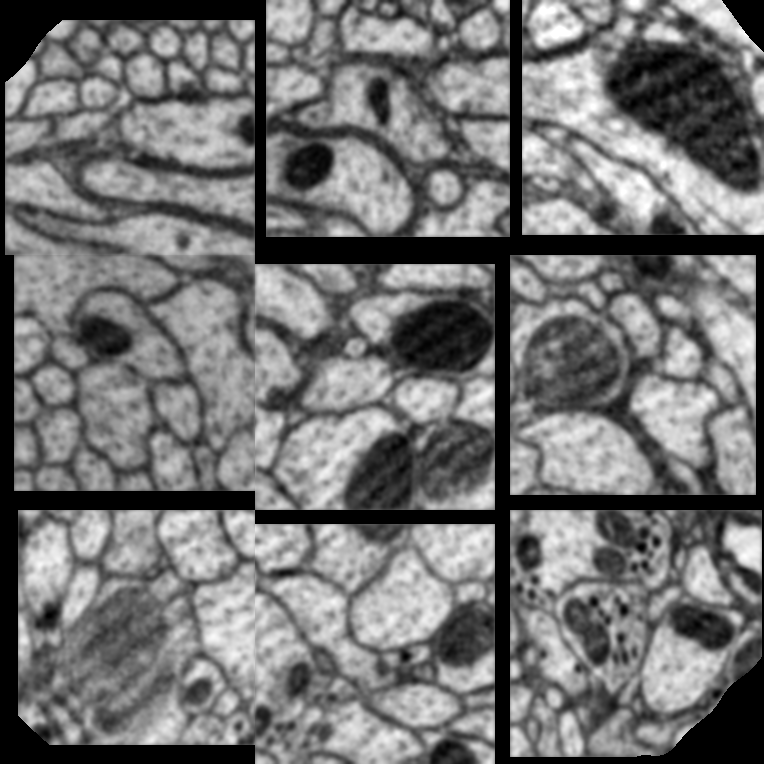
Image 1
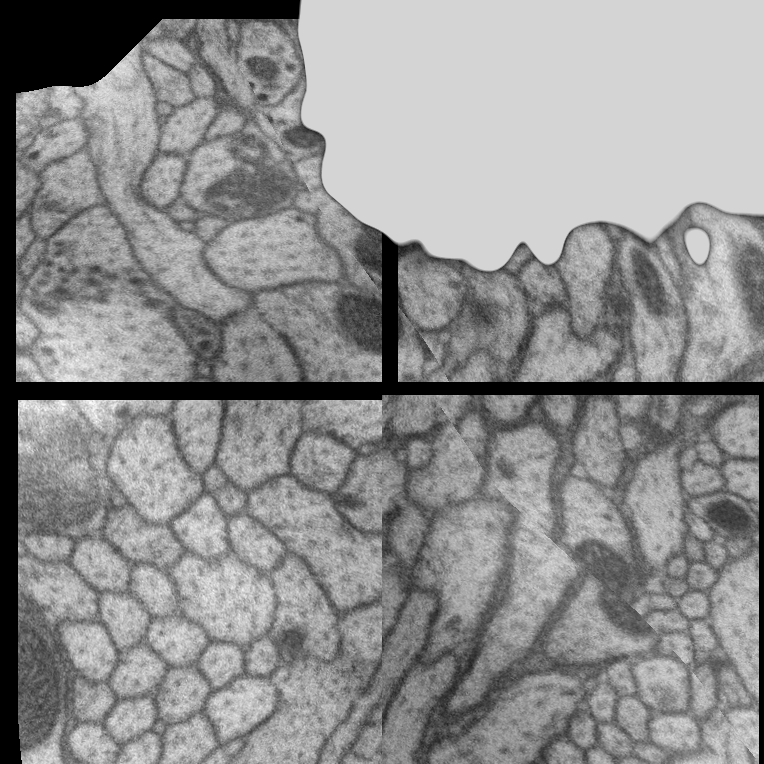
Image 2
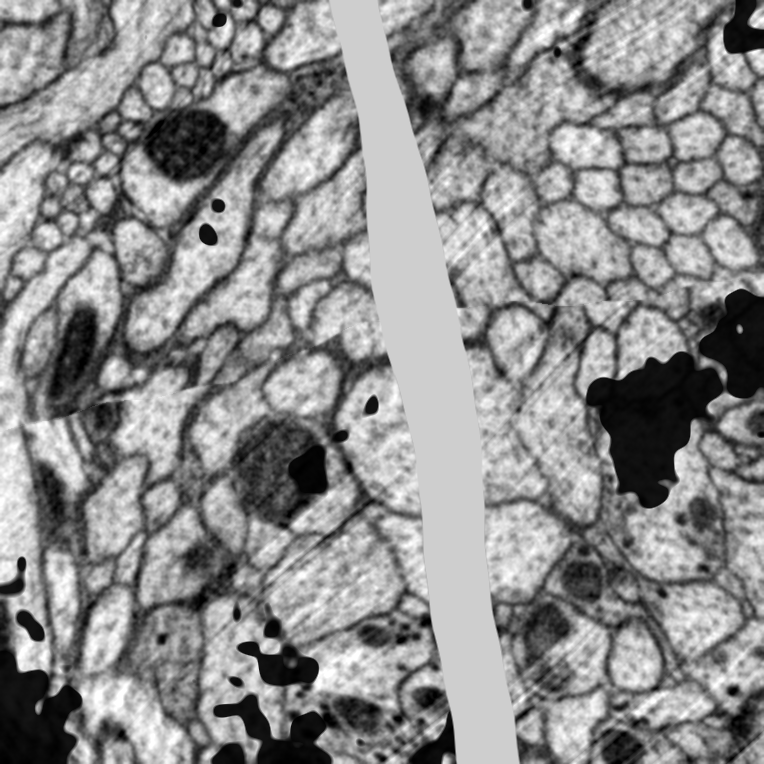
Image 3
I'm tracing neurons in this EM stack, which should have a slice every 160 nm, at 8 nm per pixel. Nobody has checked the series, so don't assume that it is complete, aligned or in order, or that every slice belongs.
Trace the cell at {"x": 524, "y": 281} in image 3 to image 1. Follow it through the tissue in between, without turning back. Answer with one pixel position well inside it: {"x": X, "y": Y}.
{"x": 178, "y": 408}

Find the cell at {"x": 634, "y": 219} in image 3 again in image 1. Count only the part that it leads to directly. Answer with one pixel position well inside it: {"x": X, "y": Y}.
{"x": 59, "y": 430}

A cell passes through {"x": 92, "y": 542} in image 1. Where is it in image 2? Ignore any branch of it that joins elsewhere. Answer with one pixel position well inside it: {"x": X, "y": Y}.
{"x": 99, "y": 563}

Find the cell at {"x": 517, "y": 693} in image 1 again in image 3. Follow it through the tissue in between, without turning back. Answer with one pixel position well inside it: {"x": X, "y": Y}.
{"x": 569, "y": 730}

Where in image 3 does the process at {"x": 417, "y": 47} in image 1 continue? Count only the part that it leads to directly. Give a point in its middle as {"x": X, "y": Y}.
{"x": 60, "y": 477}

